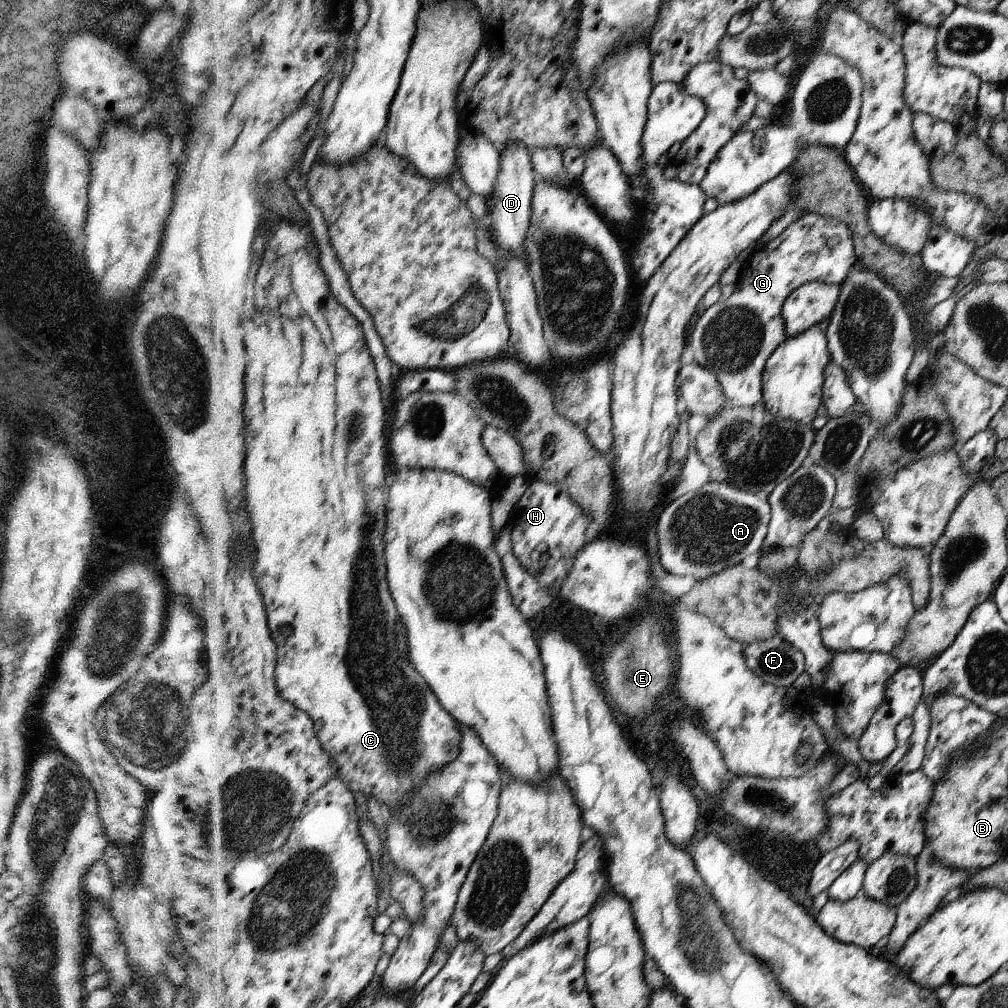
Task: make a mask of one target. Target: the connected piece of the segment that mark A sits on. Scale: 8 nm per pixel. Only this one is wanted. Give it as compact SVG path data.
M710 480L696 492L687 492L672 501L660 514L658 533L662 568L674 576L694 576L697 582L718 575L725 568L742 564L746 556L762 550L770 522L771 506L768 500L759 498L756 493L736 488L736 485Z

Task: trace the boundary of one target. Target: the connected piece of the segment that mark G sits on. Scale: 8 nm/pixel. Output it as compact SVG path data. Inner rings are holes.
M804 213L792 221L777 237L763 245L761 251L754 250L740 270L740 278L734 292L726 300L718 299L704 310L702 316L692 324L689 333L689 346L694 352L694 360L709 370L721 384L727 400L727 408L754 407L763 400L763 375L772 354L786 342L788 332L783 317L783 304L800 285L810 281L824 281L841 285L857 264L854 234L839 217Z

